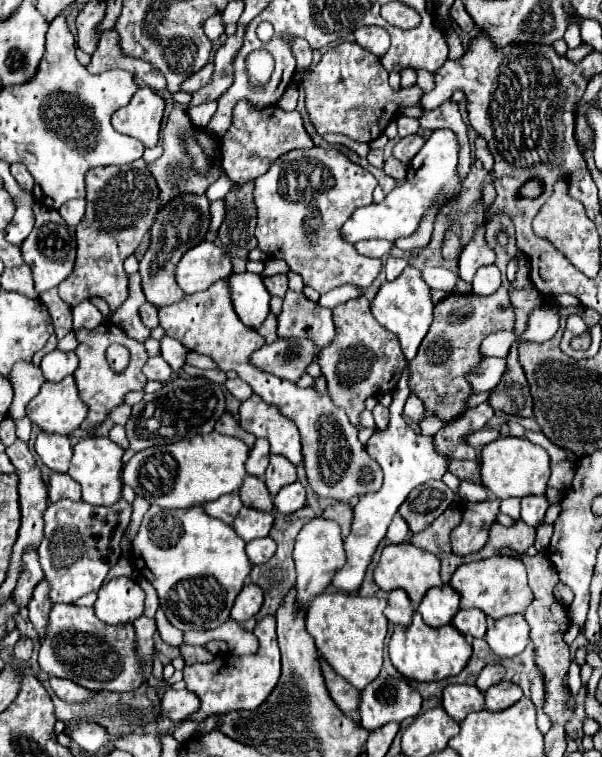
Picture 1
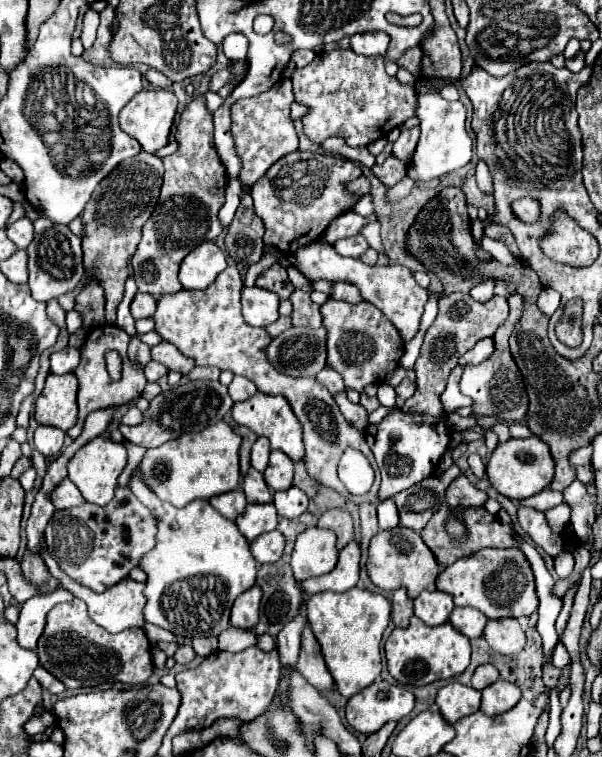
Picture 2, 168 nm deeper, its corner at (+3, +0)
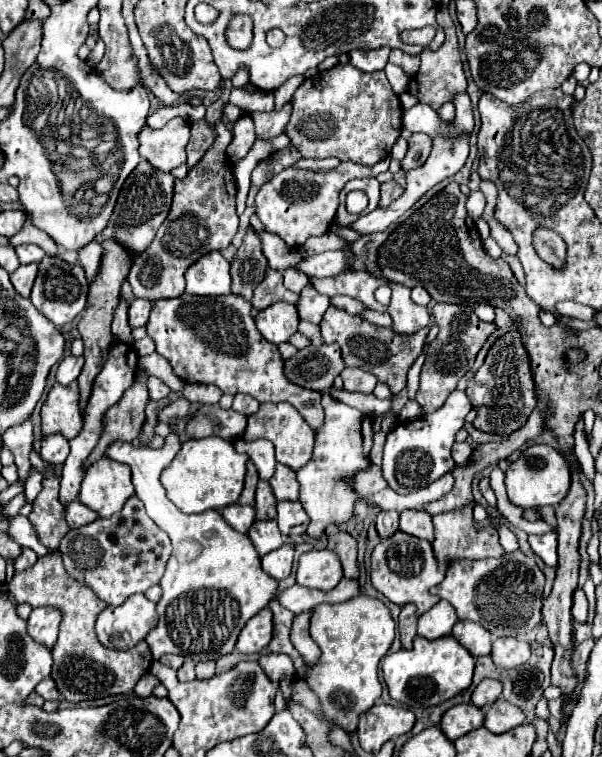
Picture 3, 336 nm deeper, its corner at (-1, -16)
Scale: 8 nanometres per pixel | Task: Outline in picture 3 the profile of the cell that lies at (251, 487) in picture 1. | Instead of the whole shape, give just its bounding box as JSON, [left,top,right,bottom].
[255,480,277,520]

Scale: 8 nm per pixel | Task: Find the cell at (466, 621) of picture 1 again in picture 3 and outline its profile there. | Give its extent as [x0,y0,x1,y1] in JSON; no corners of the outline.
[451,622,491,658]

